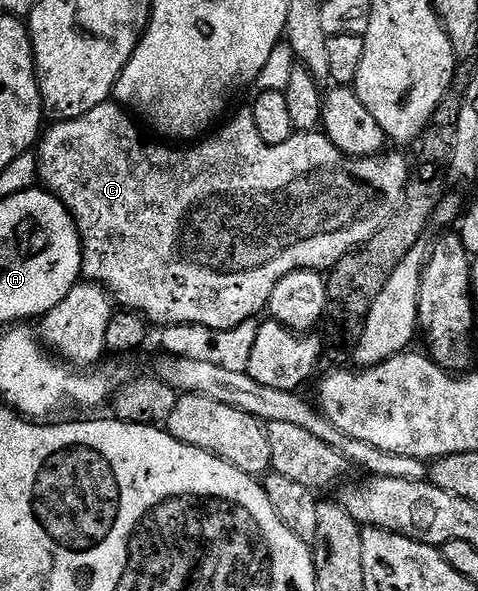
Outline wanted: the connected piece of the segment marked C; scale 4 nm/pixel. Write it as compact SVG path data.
M108 100L87 111L87 115L79 115L70 121L57 121L50 129L48 126L36 146L40 184L56 195L73 216L80 237L81 271L84 280L102 285L122 310L140 313L146 322L154 326L198 325L212 329L230 329L244 321L254 320L258 316L256 313L260 309L262 312L268 306L271 291L275 291L275 283L279 283L279 279L291 275L296 269L332 269L339 263L339 259L343 259L343 255L353 253L367 239L371 239L371 235L375 235L375 231L379 231L379 227L383 227L387 219L391 219L395 207L399 207L405 194L411 164L409 165L408 159L401 153L385 151L376 157L349 157L339 147L335 147L335 143L325 138L324 132L321 131L294 132L293 137L287 139L287 143L268 145L263 143L263 139L259 139L252 108L245 107L231 117L208 135L184 147L174 147L169 143L152 145L141 138L141 133L137 130L138 122L122 106Z

